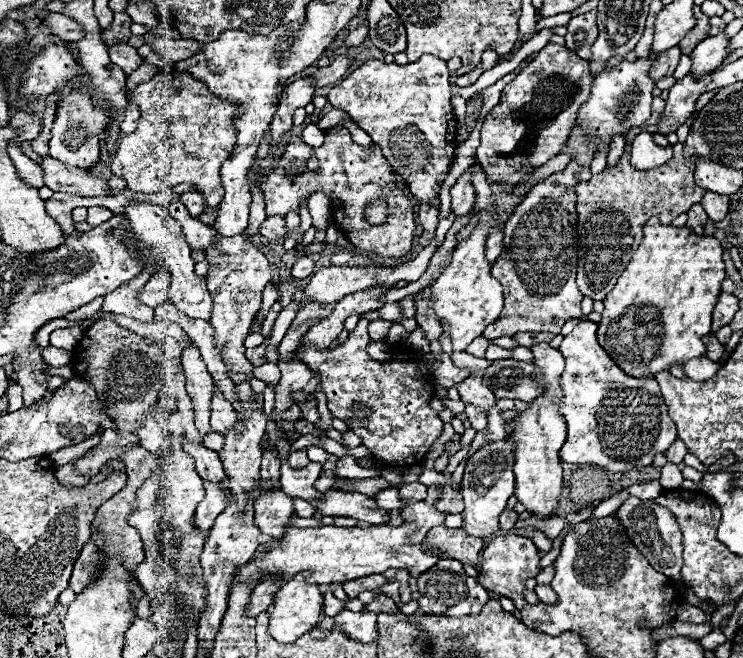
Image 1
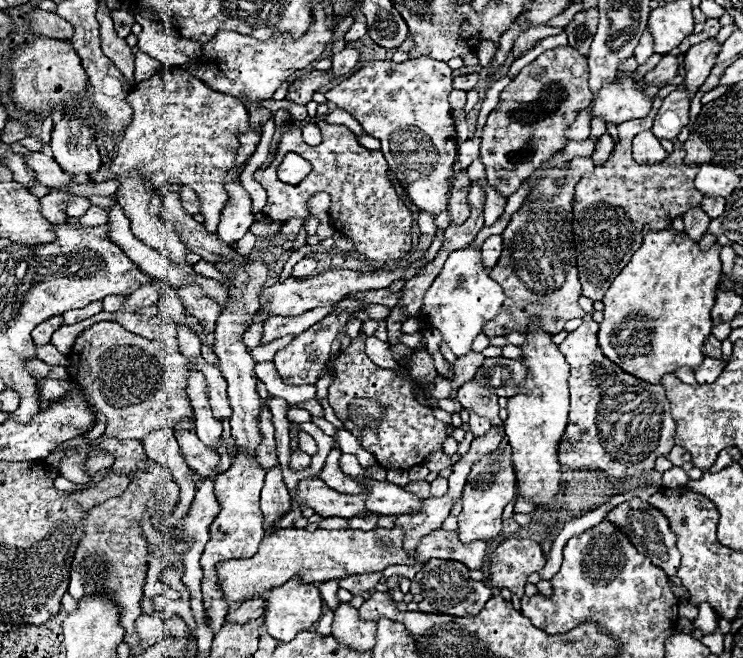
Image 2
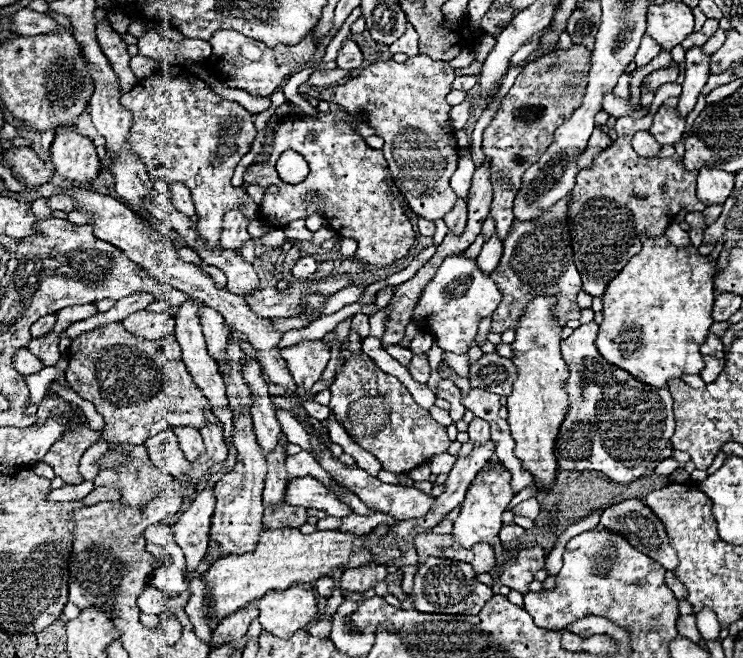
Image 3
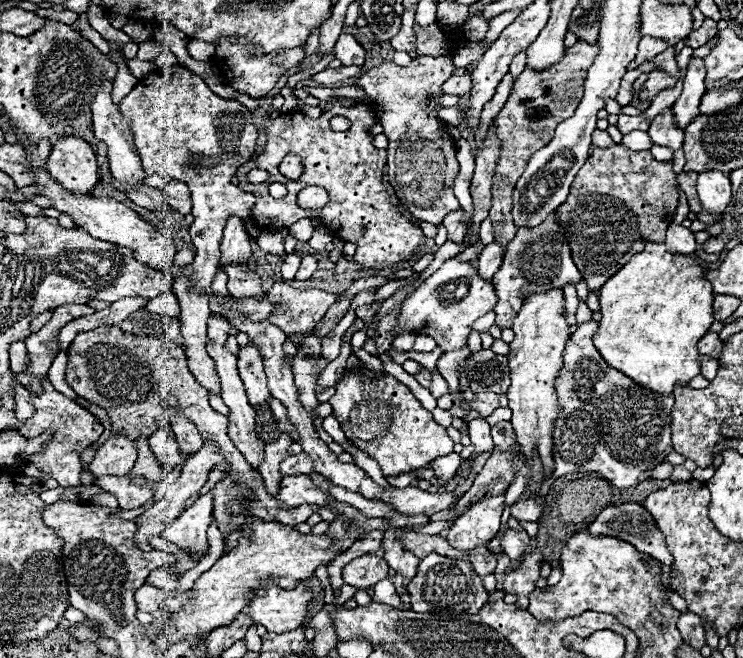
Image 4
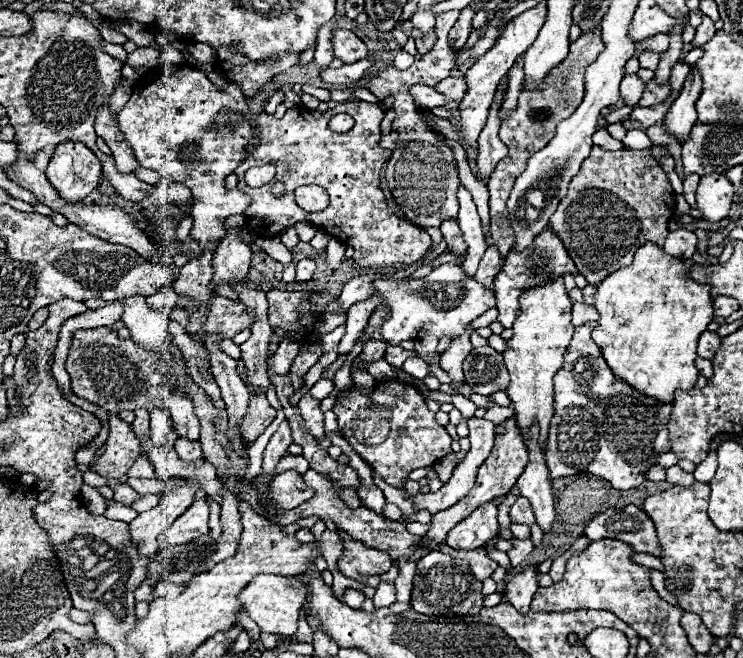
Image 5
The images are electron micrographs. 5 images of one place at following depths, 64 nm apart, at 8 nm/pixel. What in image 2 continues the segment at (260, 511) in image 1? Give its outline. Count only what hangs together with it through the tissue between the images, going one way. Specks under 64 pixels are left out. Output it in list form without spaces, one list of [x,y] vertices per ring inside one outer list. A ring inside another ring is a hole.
[[[280,466],[268,470],[264,488],[260,492],[260,510],[262,510],[262,526],[268,532],[276,532],[274,524],[280,520],[284,512],[292,508],[292,498],[282,482],[282,470]]]

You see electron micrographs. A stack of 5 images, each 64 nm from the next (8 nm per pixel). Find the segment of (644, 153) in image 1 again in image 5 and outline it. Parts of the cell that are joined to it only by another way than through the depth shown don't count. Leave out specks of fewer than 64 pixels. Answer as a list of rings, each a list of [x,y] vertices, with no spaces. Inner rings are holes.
[[[628,130],[626,136],[622,138],[624,148],[650,148],[652,142],[644,134],[644,130]]]

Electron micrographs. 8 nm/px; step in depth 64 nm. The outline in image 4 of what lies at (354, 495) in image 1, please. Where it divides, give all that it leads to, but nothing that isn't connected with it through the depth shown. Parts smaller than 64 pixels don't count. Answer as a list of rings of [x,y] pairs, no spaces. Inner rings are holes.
[[[300,474],[300,476],[284,476],[280,484],[280,494],[278,500],[286,506],[300,506],[300,504],[328,504],[328,496],[324,490],[316,488],[316,484],[310,480],[310,476]]]

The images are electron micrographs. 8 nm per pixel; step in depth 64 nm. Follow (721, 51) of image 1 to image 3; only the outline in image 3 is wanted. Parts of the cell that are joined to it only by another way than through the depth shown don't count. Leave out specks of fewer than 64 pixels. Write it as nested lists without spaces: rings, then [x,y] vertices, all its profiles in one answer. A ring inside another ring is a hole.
[[[702,46],[686,50],[686,80],[682,82],[682,96],[678,104],[678,112],[682,118],[692,112],[696,98],[708,80],[708,72],[708,54],[702,52]]]

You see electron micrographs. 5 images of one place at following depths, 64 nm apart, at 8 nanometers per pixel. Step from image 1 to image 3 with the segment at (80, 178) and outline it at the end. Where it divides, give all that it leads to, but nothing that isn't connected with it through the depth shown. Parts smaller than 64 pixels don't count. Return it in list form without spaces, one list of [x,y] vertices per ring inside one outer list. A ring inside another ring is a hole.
[[[14,148],[4,154],[6,166],[12,168],[24,186],[42,186],[56,180],[56,170],[50,160],[40,158],[30,148]]]

